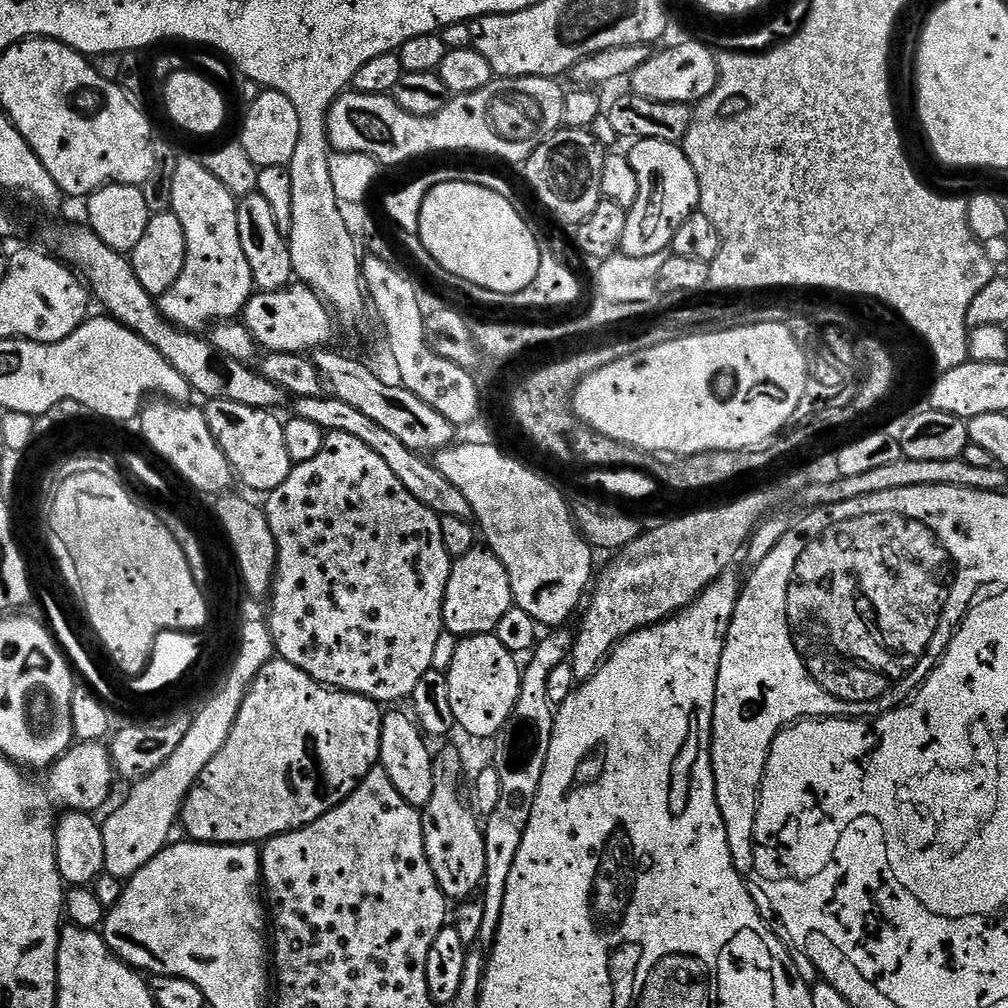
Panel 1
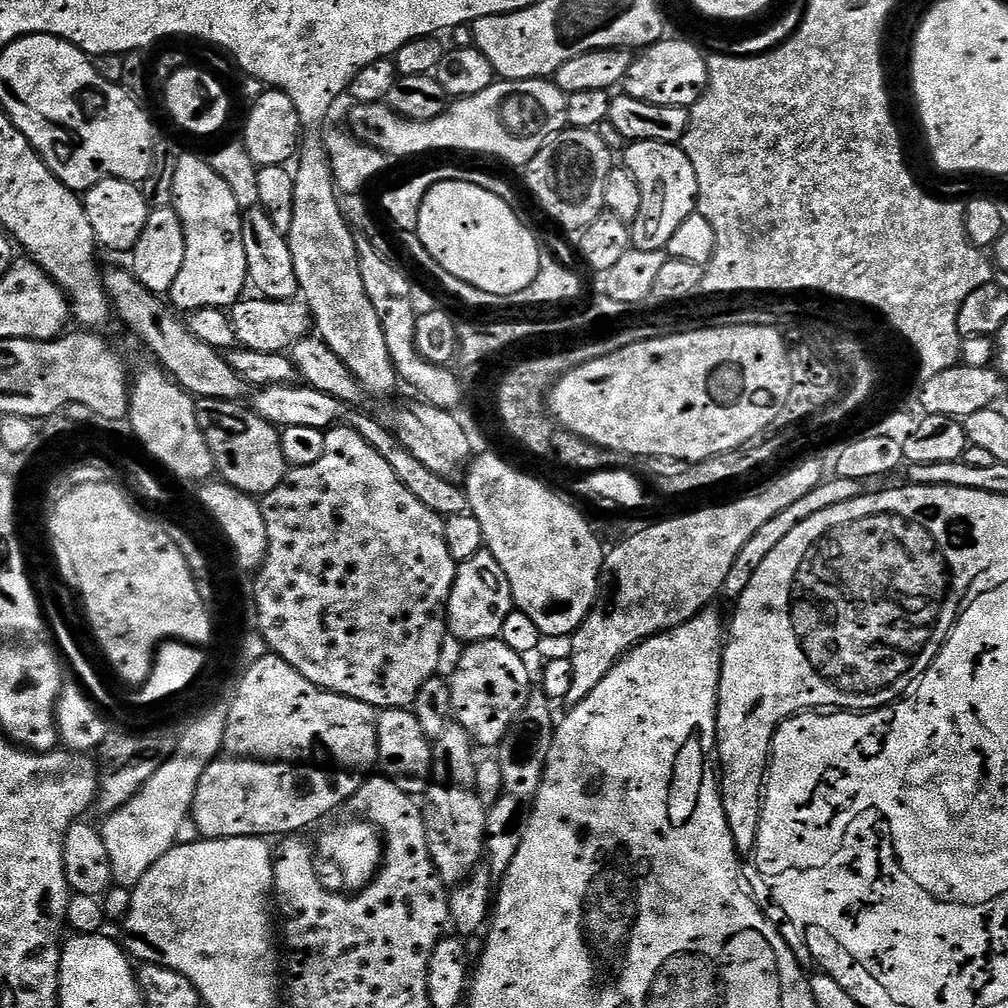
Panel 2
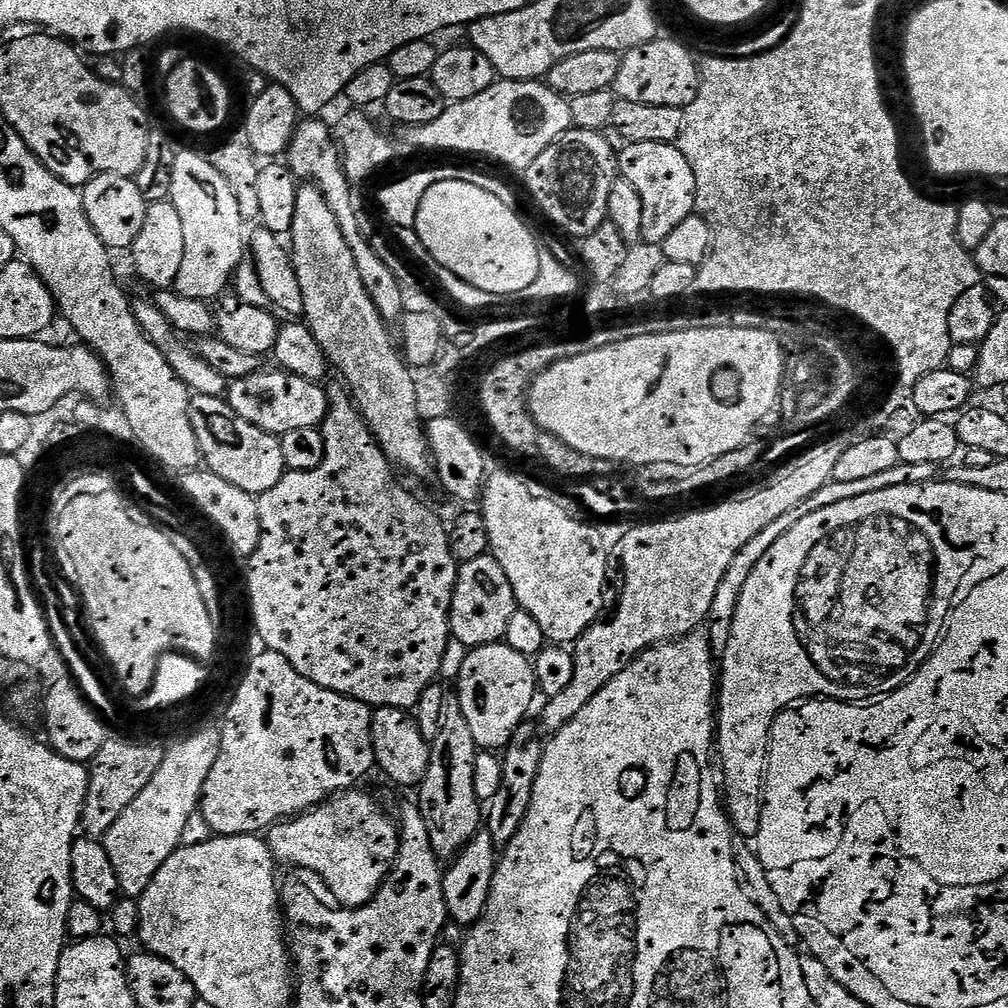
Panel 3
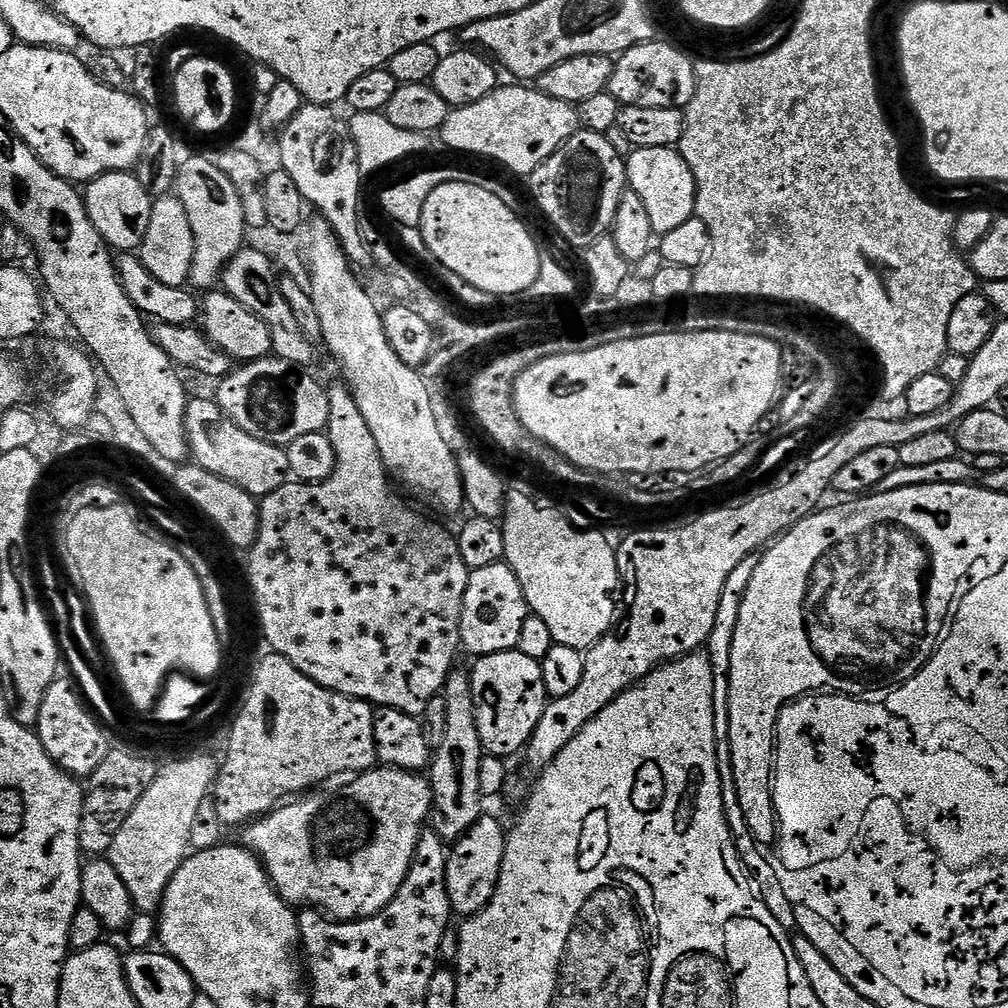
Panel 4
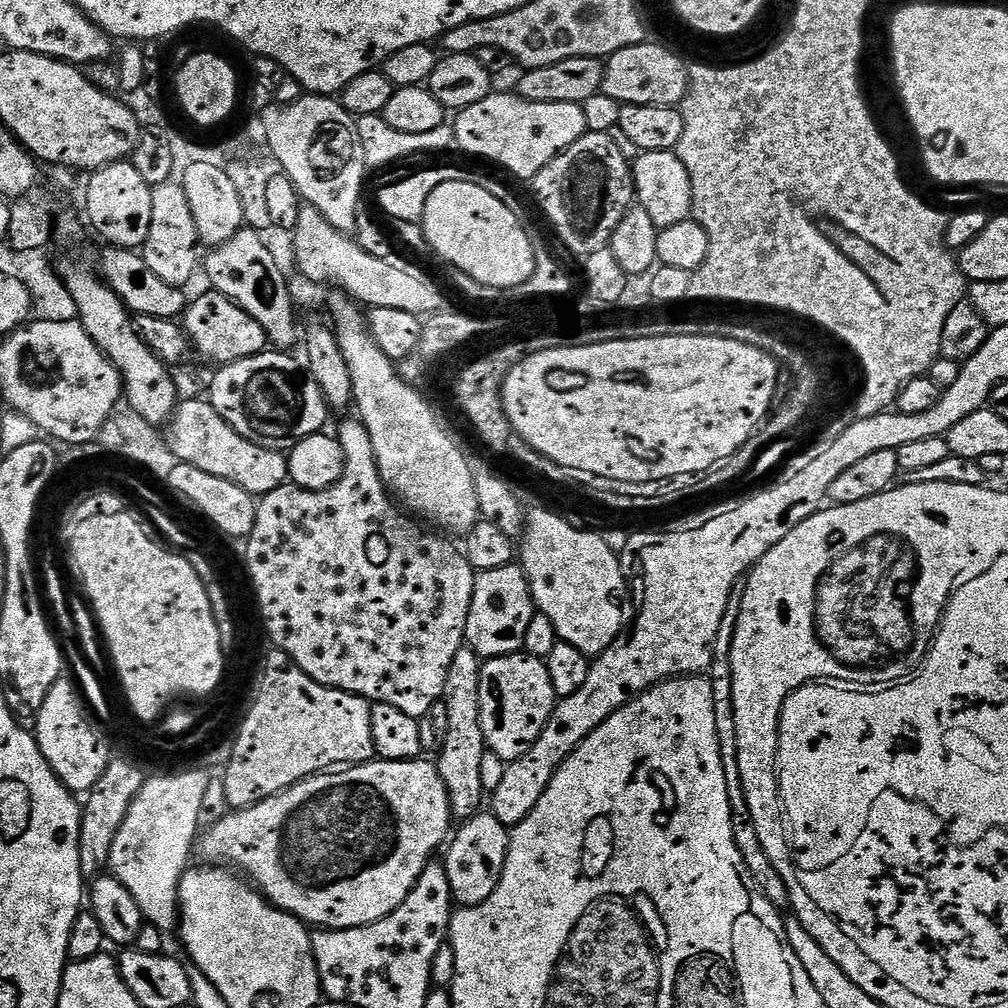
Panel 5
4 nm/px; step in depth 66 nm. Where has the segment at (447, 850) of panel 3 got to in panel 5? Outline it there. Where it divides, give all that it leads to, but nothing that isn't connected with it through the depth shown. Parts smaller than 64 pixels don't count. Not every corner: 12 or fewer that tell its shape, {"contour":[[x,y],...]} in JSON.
{"contour":[[454,654],[443,701],[440,777],[452,815],[481,811],[481,657]]}

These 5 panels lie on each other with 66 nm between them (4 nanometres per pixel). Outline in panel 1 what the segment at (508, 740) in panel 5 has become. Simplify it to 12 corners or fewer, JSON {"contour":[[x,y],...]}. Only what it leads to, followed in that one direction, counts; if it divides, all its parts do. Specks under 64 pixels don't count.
{"contour":[[495,634],[466,636],[446,667],[459,731],[495,738],[521,665]]}

